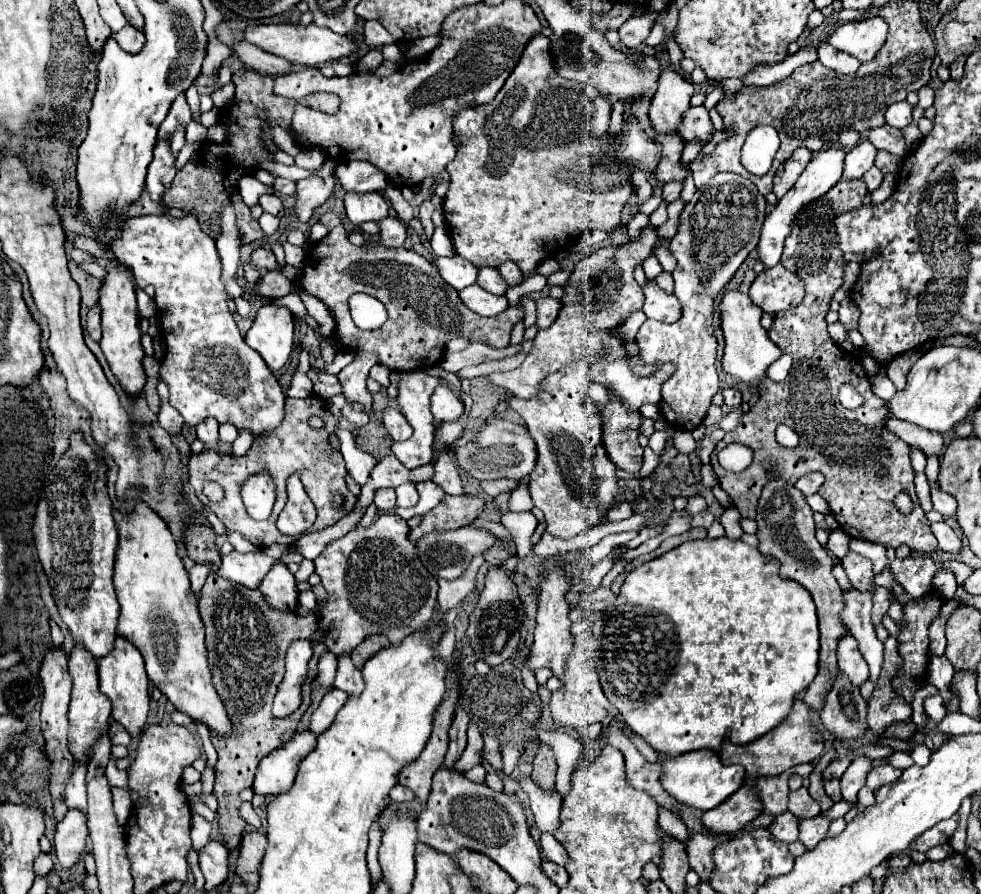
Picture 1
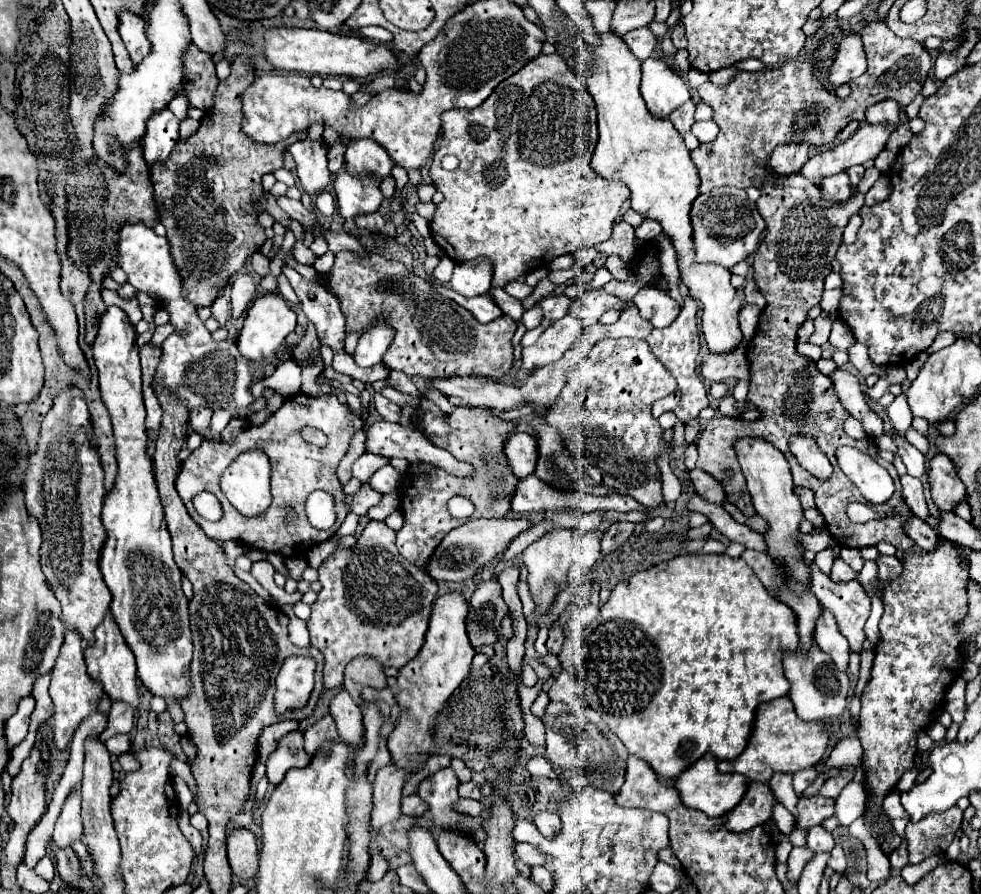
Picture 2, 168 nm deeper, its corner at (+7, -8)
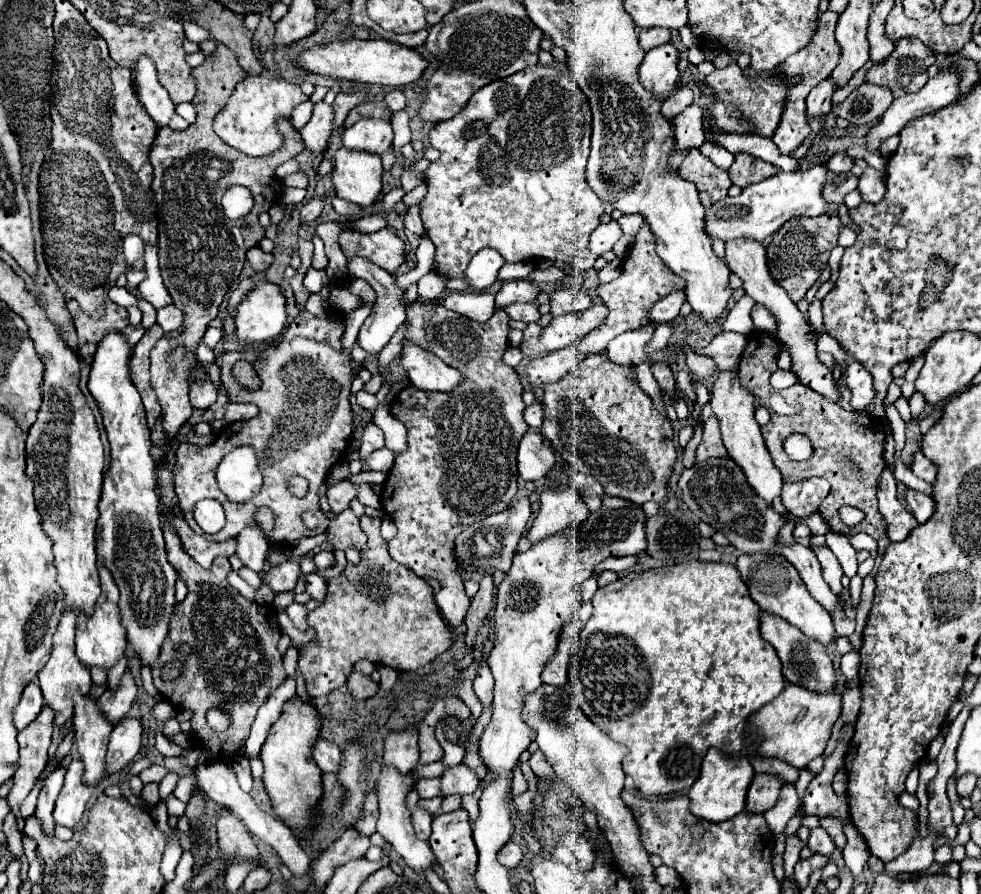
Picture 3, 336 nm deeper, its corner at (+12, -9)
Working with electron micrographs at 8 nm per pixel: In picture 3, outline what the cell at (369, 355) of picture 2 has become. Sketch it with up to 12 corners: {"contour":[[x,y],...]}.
{"contour":[[362,256],[348,260],[352,276],[378,296],[358,334],[376,354],[406,320],[394,276]]}

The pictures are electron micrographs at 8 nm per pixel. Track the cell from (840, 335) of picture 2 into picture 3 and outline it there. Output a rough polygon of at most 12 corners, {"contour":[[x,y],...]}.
{"contour":[[846,350],[844,380],[850,404],[863,410],[876,400],[872,376]]}

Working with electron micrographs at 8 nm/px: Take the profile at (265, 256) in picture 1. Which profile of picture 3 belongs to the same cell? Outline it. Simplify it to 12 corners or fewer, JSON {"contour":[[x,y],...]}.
{"contour":[[258,246],[248,250],[248,262],[256,272],[272,264],[272,254]]}

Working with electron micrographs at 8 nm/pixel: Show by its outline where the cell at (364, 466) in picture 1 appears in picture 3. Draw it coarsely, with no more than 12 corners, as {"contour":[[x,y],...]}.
{"contour":[[388,448],[372,452],[364,460],[370,470],[388,474],[394,454]]}

